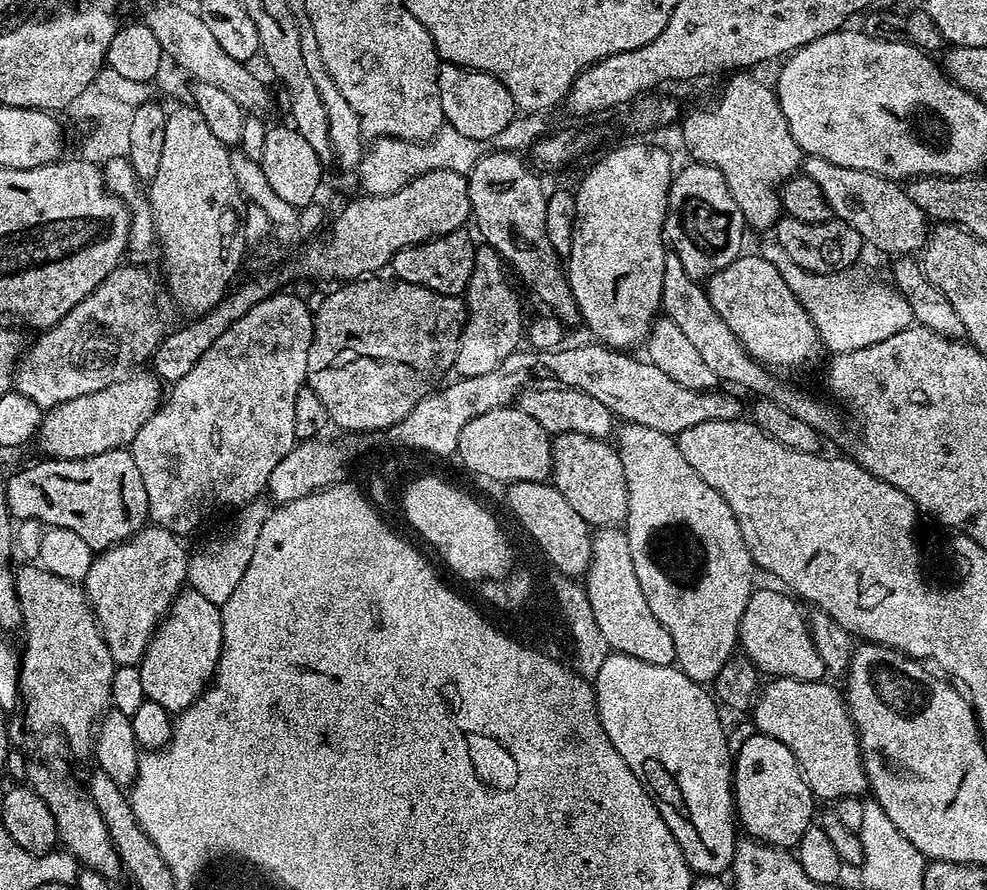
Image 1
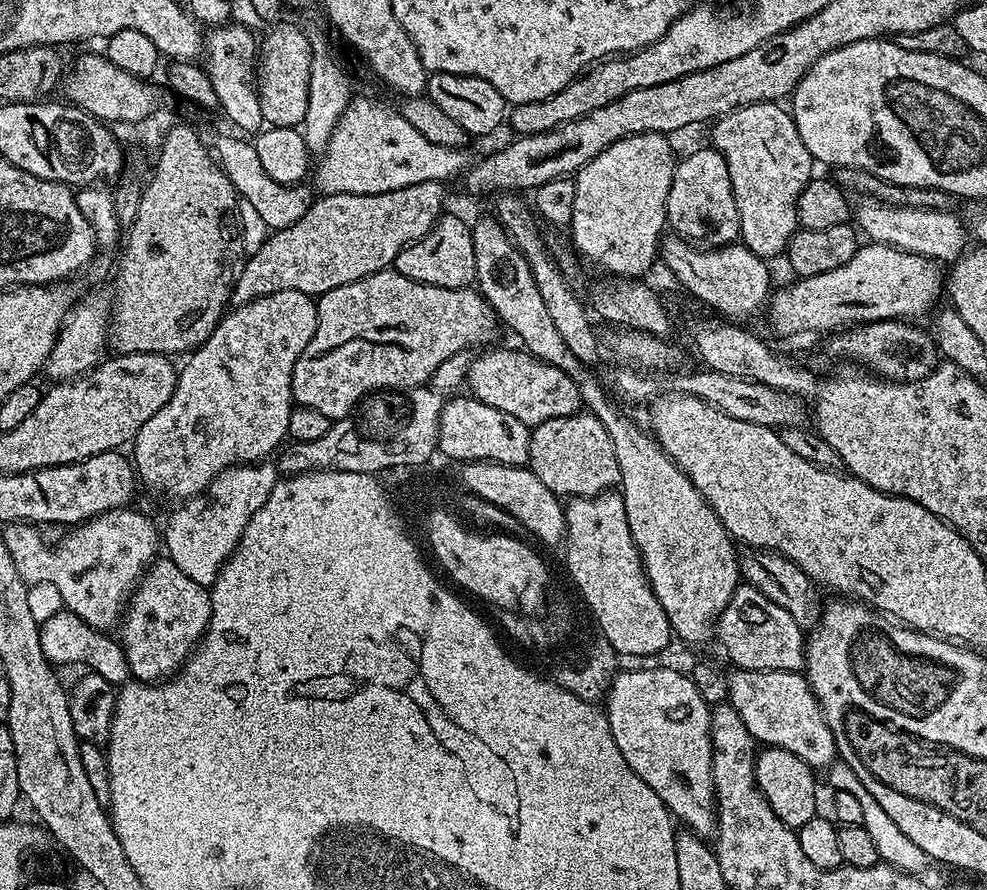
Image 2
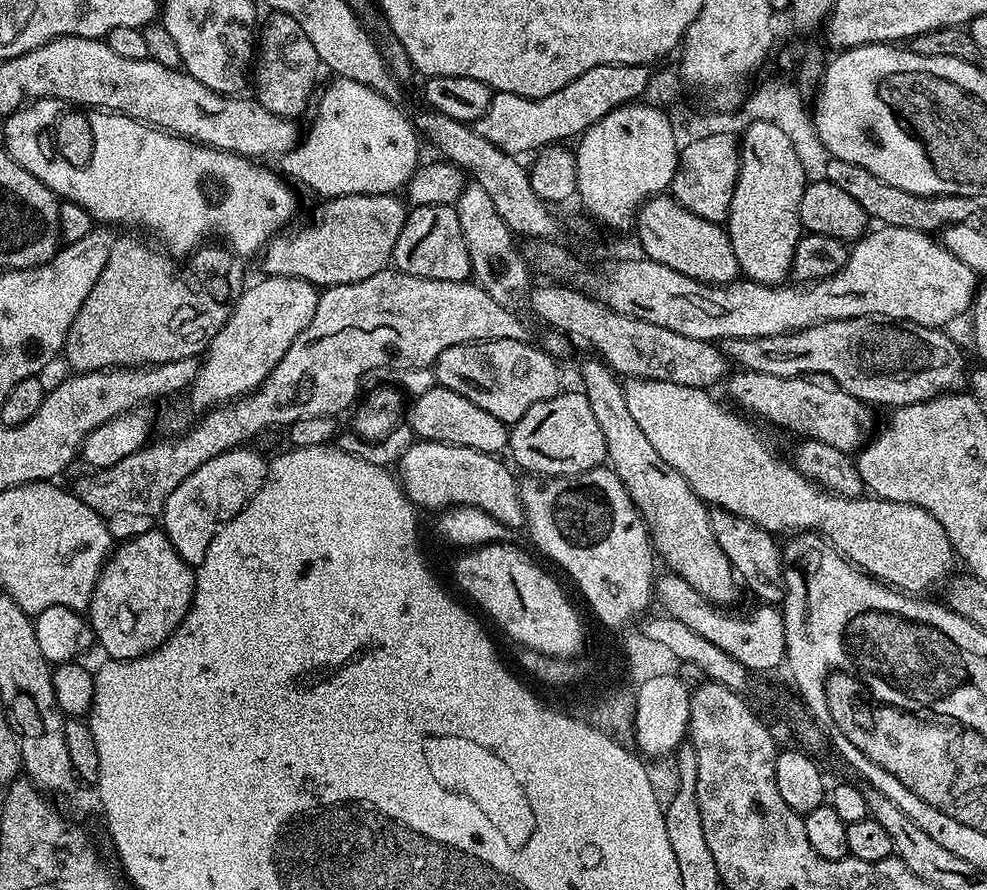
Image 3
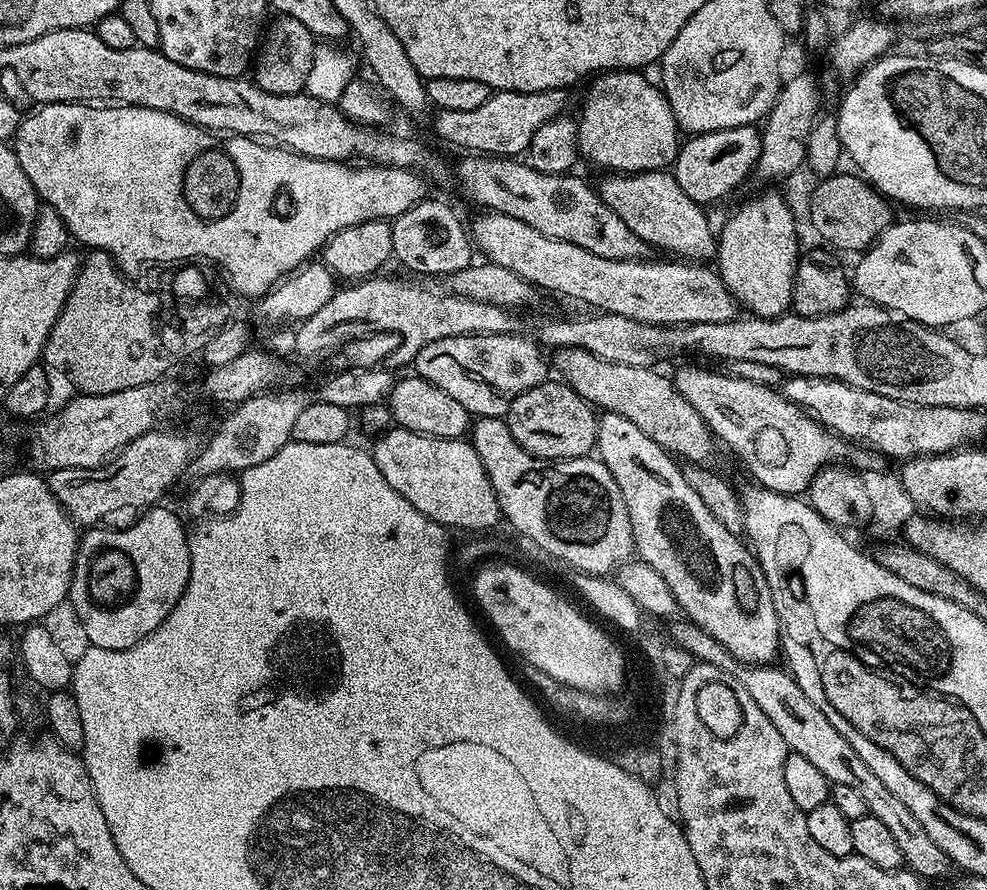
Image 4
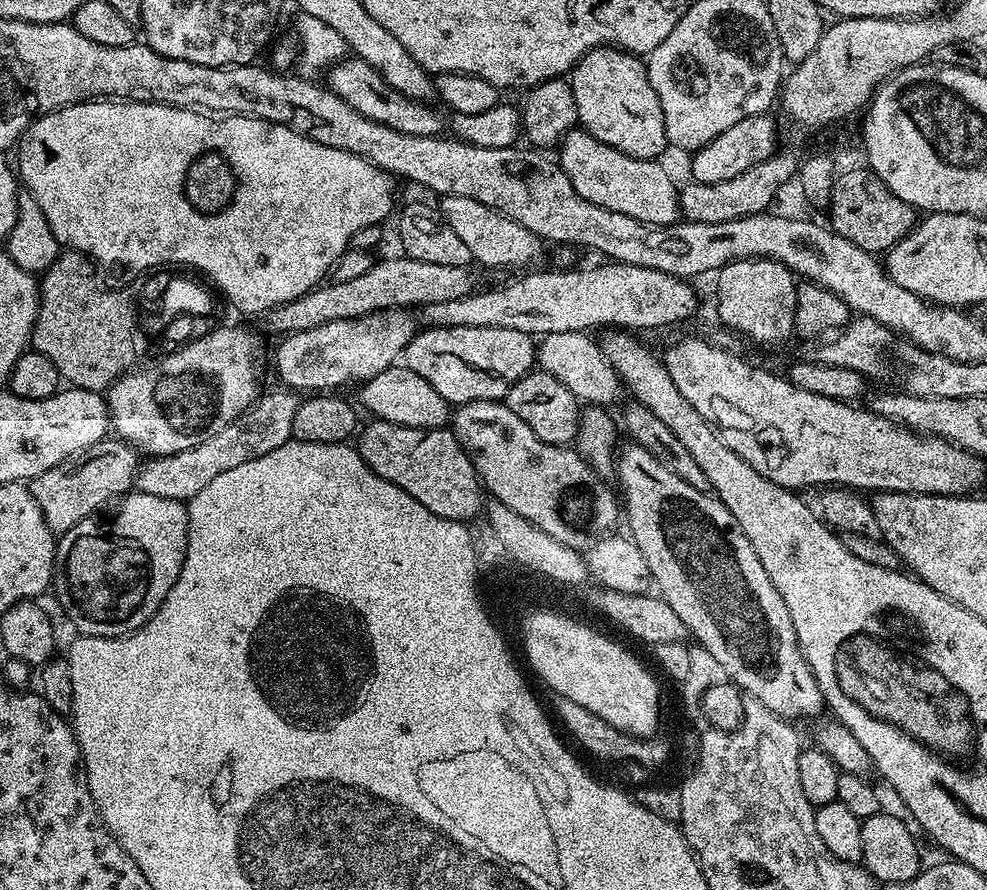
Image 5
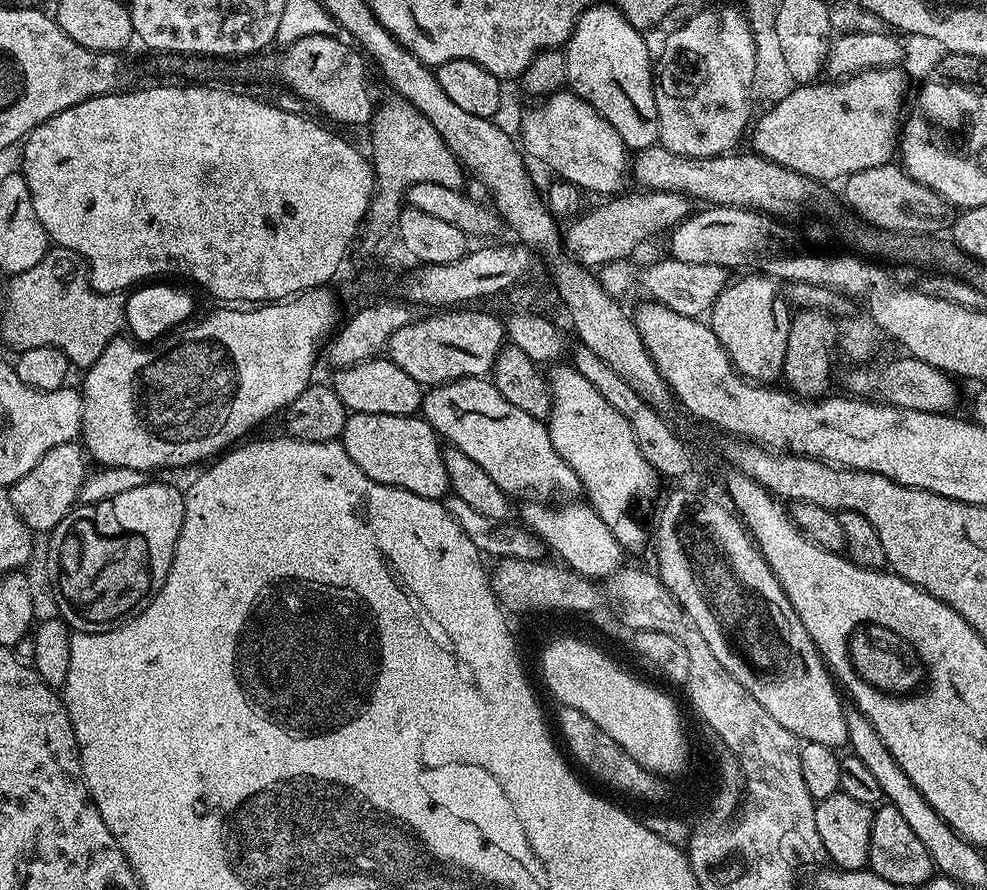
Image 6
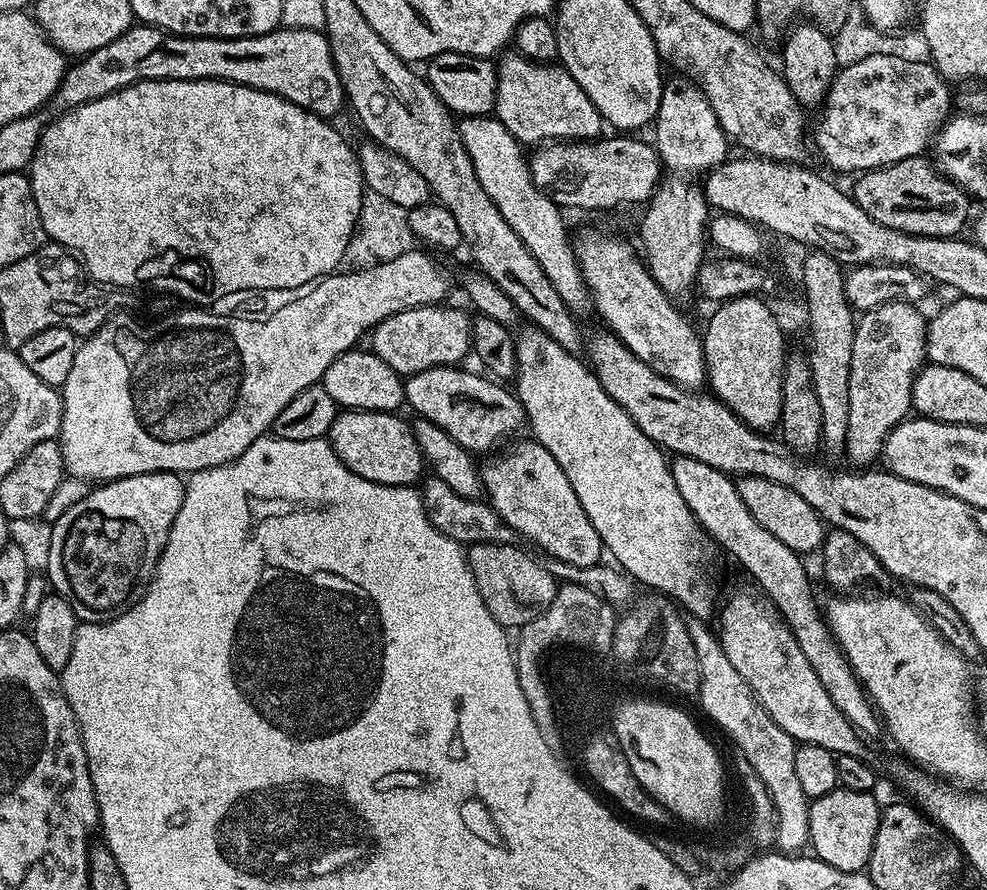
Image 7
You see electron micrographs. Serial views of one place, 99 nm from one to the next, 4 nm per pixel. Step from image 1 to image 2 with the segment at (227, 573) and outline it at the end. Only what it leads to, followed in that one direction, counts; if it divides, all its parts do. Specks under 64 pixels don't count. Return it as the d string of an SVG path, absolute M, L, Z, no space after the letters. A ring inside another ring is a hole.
M269 461L240 464L220 472L203 492L175 507L178 509L171 514L165 530L162 530L167 559L172 560L182 574L210 588L225 561L240 544L246 526L265 505L279 479L277 465Z

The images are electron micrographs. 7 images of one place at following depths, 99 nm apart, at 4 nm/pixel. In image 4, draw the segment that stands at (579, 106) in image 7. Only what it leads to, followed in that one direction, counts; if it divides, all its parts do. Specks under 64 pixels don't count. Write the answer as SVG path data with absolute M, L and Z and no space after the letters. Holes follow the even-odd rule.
M671 171L635 172L633 174L610 174L598 184L602 202L610 206L638 234L651 249L662 248L673 252L673 257L688 262L708 262L715 257L717 233L708 225L708 216L701 205L686 198L686 190L678 186Z

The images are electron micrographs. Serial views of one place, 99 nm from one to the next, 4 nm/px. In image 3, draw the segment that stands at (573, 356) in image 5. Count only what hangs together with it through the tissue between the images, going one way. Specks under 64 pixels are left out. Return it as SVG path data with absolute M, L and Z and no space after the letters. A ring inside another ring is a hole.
M629 379L624 384L624 393L630 415L638 426L642 426L642 434L646 434L650 446L658 450L658 458L662 458L666 466L678 470L705 504L724 508L773 534L817 533L861 572L901 592L927 593L924 592L927 588L934 587L944 575L947 577L953 571L952 543L938 518L913 504L882 500L868 494L840 496L820 487L815 480L805 478L787 459L776 460L771 446L756 433L755 426L747 424L743 415L735 416L731 407L723 408L718 401L712 400L711 391L672 382Z

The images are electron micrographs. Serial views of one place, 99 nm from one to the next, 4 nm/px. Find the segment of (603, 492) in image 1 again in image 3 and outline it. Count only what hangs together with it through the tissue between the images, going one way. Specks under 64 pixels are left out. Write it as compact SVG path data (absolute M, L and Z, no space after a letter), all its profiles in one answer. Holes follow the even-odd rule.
M562 390L554 398L548 398L530 406L530 410L526 410L526 414L522 414L522 418L518 418L518 422L511 425L507 451L512 452L513 458L516 459L515 467L517 469L525 468L528 471L525 473L535 474L540 478L577 476L586 470L601 467L608 459L606 438L602 434L602 426L598 426L598 418L594 418L594 410L590 410L590 402L580 390L576 390L576 392Z

